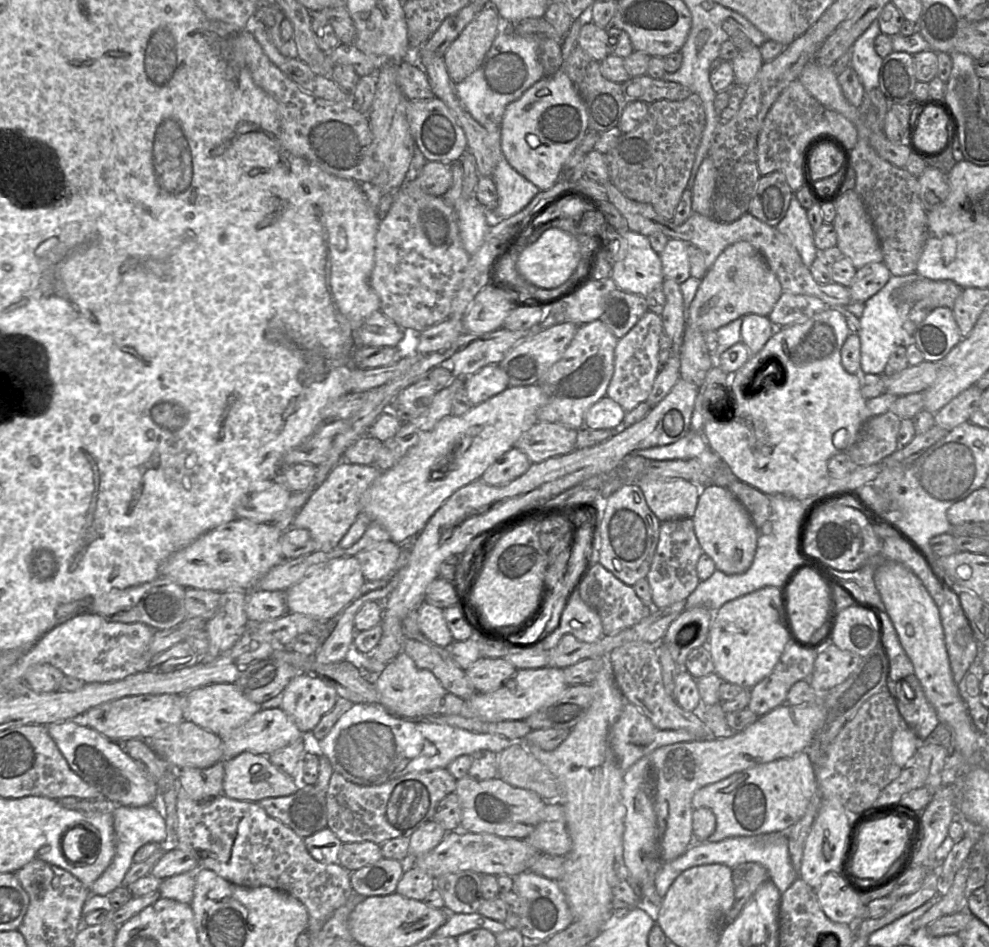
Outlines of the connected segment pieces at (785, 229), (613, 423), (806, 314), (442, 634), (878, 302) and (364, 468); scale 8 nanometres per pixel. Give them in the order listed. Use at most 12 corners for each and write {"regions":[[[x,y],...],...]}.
{"regions":[[[795,194],[776,229],[810,268],[817,258],[814,231]],[[604,396],[585,413],[584,427],[620,429],[625,413]],[[783,292],[768,315],[775,328],[802,323],[828,306]],[[424,602],[417,611],[421,633],[448,648],[454,639],[443,609]],[[890,276],[859,319],[860,375],[881,376],[907,345],[911,306],[893,292],[919,277]],[[340,461],[298,511],[316,550],[334,549],[379,474]]]}

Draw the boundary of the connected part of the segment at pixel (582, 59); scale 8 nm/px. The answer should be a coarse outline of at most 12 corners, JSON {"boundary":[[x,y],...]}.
{"boundary":[[577,44],[562,65],[585,104],[588,131],[617,127],[631,102],[681,101],[684,85],[646,74],[602,76]]}

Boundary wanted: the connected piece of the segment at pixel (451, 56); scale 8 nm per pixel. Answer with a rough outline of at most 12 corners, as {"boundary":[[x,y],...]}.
{"boundary":[[486,5],[449,46],[454,83],[481,65],[502,23]]}

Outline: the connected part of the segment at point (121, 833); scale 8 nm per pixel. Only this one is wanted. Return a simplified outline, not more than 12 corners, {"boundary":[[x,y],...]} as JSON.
{"boundary":[[155,804],[110,811],[115,854],[91,886],[108,895],[123,885],[141,846],[170,843]]}

